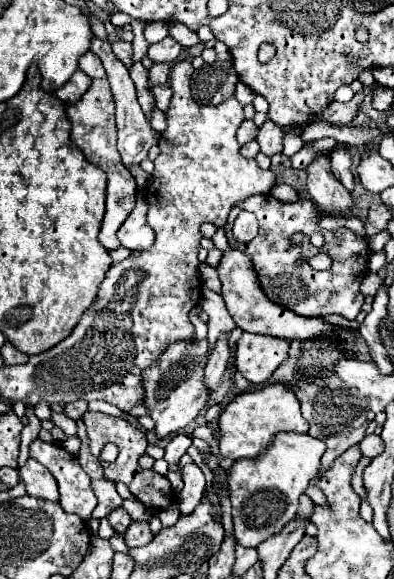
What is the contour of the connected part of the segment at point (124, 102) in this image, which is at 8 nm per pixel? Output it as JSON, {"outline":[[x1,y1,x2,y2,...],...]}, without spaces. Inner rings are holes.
{"outline":[[93,36,91,40,91,52,95,52,101,62,103,62,103,68,107,72,107,80,111,84,111,92,115,96,115,118,117,118,117,132,119,132,119,142,117,142,117,150,123,158,123,164,129,168,129,166,137,166,141,164,145,158,147,158,147,152,151,146,155,146,159,142,159,134,155,134,155,130,151,130,139,102,137,102,137,94,135,94,135,84,133,80,129,78,129,72,125,66,121,66,119,58,115,58,113,50,111,50,111,44,107,40,101,40,97,36]]}

